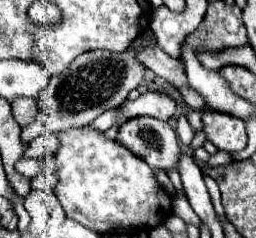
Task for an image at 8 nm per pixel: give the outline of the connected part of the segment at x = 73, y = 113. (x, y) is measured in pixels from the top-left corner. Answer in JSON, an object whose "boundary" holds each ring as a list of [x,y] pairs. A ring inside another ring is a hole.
{"boundary":[[[106,50],[80,54],[62,74],[52,76],[46,88],[38,96],[40,116],[32,124],[32,128],[22,128],[22,140],[28,144],[36,136],[48,132],[62,132],[68,128],[88,126],[102,112],[118,108],[126,96],[140,86],[146,68],[134,58],[130,50],[122,54],[110,54]]]}

